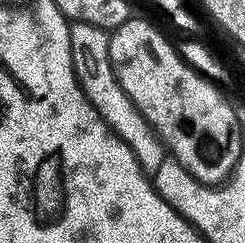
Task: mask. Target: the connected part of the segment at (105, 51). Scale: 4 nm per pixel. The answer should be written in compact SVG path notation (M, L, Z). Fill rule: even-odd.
M70 21L69 35L75 76L87 100L95 108L95 112L99 112L101 119L113 129L115 136L119 136L119 140L123 140L123 144L127 144L127 148L135 152L135 160L139 160L145 173L151 176L167 156L165 143L162 142L161 136L155 133L153 125L143 116L143 112L135 108L127 92L123 92L123 88L117 82L109 55L110 31L99 28L95 24Z

